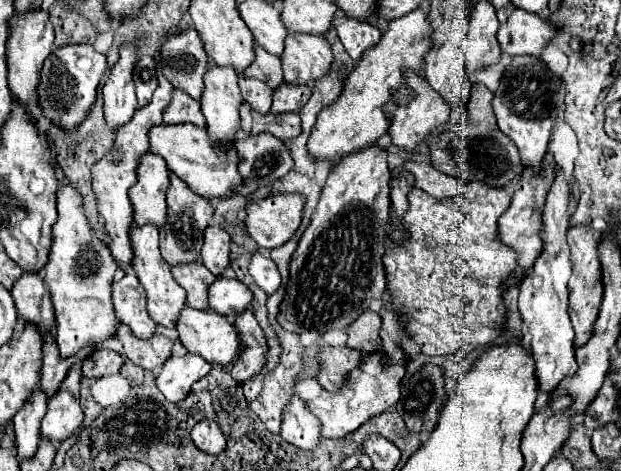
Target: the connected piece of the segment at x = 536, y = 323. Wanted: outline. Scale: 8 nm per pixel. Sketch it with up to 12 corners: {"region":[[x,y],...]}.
{"region":[[569,187],[547,195],[519,313],[545,393],[573,375]]}

